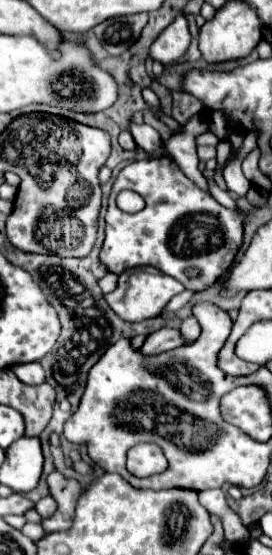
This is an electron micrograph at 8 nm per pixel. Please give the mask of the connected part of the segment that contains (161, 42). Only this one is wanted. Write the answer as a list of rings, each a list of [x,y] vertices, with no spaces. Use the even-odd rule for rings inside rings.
[[[178,16],[150,46],[150,60],[156,60],[160,64],[176,62],[184,56],[188,46],[190,46],[188,20],[184,16]]]

